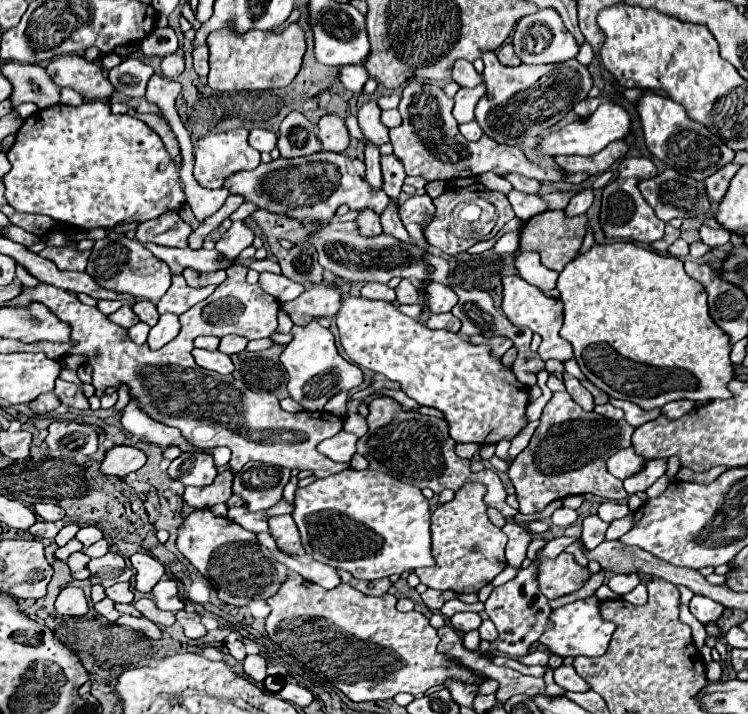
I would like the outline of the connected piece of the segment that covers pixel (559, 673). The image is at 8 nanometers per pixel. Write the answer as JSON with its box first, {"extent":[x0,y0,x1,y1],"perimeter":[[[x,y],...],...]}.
{"extent":[555,664,589,690],"perimeter":[[[565,664],[555,668],[555,682],[563,690],[589,690],[585,680],[581,680],[581,676],[577,676],[575,668],[573,666],[565,666]]]}

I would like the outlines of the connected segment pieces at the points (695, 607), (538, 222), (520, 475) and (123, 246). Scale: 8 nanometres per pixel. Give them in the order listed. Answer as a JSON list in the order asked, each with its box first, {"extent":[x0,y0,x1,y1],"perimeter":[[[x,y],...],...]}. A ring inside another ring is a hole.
[{"extent":[689,594,723,624],"perimeter":[[[695,594],[695,596],[691,598],[689,610],[691,610],[691,614],[693,614],[699,622],[705,624],[705,622],[711,622],[711,620],[717,620],[717,618],[721,616],[721,612],[723,612],[723,606],[717,604],[717,602],[713,602],[713,600],[707,598],[707,596]]]},{"extent":[519,210,587,272],"perimeter":[[[561,210],[537,214],[537,216],[529,218],[521,228],[519,252],[539,252],[543,266],[547,266],[549,270],[561,272],[565,268],[565,264],[569,260],[573,260],[573,256],[579,254],[579,248],[583,244],[583,236],[585,236],[585,224],[587,224],[585,214],[575,216],[575,218],[567,218]]]},{"extent":[509,392,633,512],"perimeter":[[[567,392],[551,396],[543,408],[539,428],[535,430],[529,446],[511,462],[509,480],[515,486],[519,512],[543,512],[551,500],[571,494],[595,494],[605,500],[623,500],[627,494],[621,480],[607,472],[607,460],[617,450],[631,446],[633,426],[625,420],[609,420],[595,412],[581,410]]]},{"extent":[85,238,171,302],"perimeter":[[[129,238],[97,240],[93,250],[91,250],[85,272],[105,290],[111,290],[111,292],[117,292],[117,294],[131,294],[139,300],[149,300],[149,302],[157,302],[171,286],[169,266],[163,260],[155,258],[139,242],[129,240]]]}]

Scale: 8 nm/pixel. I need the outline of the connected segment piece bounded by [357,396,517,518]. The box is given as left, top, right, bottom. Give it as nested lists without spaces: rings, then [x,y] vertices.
[[[377,396],[369,402],[369,416],[367,416],[367,424],[369,424],[369,430],[365,436],[361,436],[357,440],[357,452],[361,456],[367,458],[369,462],[369,470],[377,470],[377,472],[385,472],[401,482],[407,482],[407,484],[413,484],[417,488],[431,488],[435,494],[441,494],[445,488],[457,492],[459,488],[463,488],[465,484],[469,482],[481,482],[487,492],[485,492],[485,504],[491,506],[491,508],[497,508],[505,518],[513,518],[517,514],[517,510],[513,510],[511,506],[507,506],[505,502],[505,488],[499,480],[499,476],[495,474],[495,470],[483,470],[483,474],[473,474],[469,470],[469,460],[463,460],[455,454],[455,442],[451,440],[449,436],[449,426],[445,420],[441,418],[431,418],[431,416],[423,416],[419,412],[407,412],[407,410],[401,410],[401,404],[389,396]]]

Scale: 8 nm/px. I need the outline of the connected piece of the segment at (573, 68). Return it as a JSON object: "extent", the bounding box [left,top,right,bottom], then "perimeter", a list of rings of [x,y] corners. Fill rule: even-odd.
{"extent":[475,52,593,146],"perimeter":[[[487,52],[483,62],[485,70],[481,76],[487,92],[475,106],[475,120],[481,130],[499,144],[519,146],[525,140],[543,136],[577,102],[585,100],[593,86],[587,66],[579,64],[575,58],[561,64],[521,64],[513,68],[503,66],[495,52]]]}

